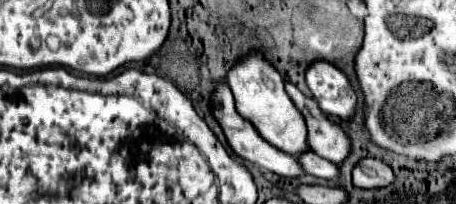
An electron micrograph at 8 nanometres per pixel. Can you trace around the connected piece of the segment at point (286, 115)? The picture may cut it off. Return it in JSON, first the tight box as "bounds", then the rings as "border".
{"bounds":[228,53,312,157],"border":[[[252,53],[246,59],[238,61],[238,65],[230,69],[228,85],[234,93],[238,113],[246,117],[268,143],[296,157],[312,151],[308,145],[308,131],[306,131],[306,121],[302,113],[298,111],[294,101],[288,97],[284,89],[284,79],[280,77],[280,73],[262,55]]]}

